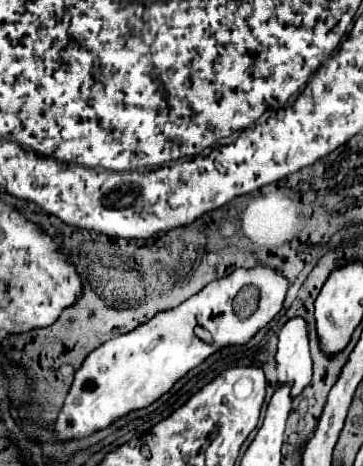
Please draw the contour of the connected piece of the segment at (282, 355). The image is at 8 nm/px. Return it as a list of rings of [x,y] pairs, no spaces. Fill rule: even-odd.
[[[291,317],[279,333],[277,351],[279,383],[291,381],[291,395],[299,395],[311,381],[311,355],[309,355],[309,331],[303,317]]]

